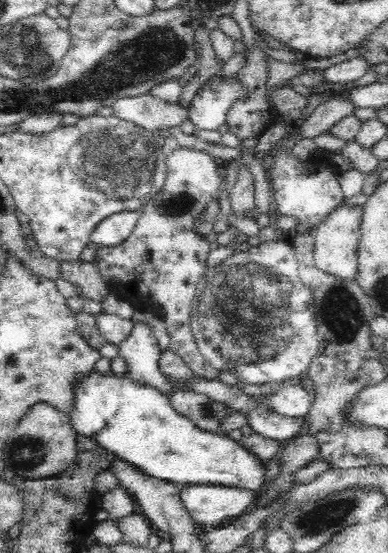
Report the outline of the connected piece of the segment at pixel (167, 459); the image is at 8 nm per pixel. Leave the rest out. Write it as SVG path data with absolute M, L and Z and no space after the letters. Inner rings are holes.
M89 371L74 386L73 408L67 413L78 434L96 440L117 459L146 475L176 486L241 487L256 494L265 478L265 465L237 441L210 433L181 416L161 391L137 383L125 374Z

